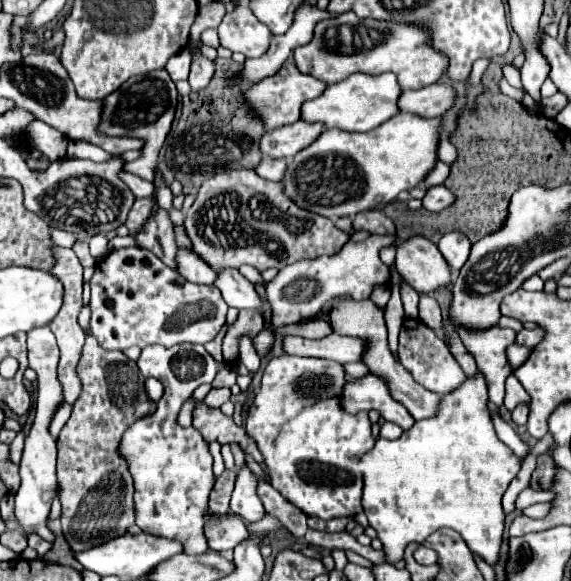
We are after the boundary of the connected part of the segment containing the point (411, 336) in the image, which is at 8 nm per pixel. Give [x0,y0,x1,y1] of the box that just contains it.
[399,318,465,394]

